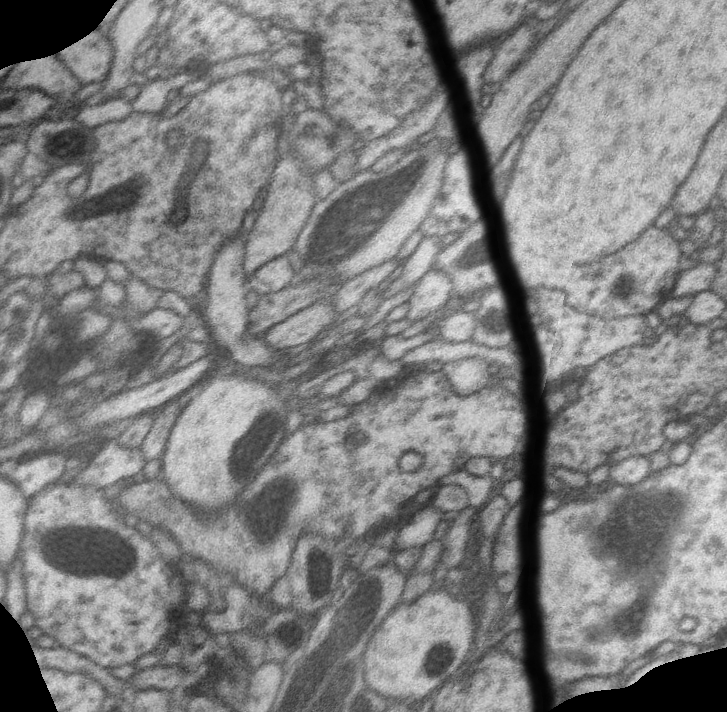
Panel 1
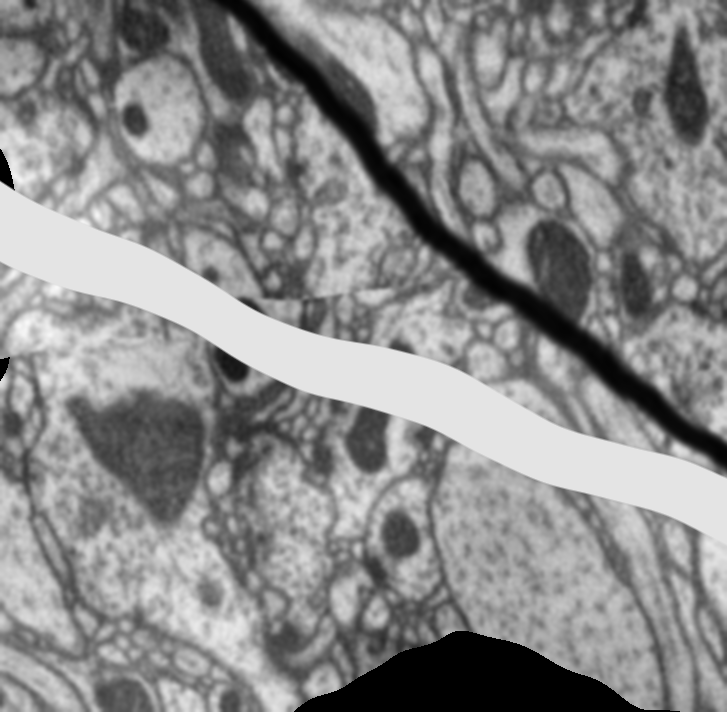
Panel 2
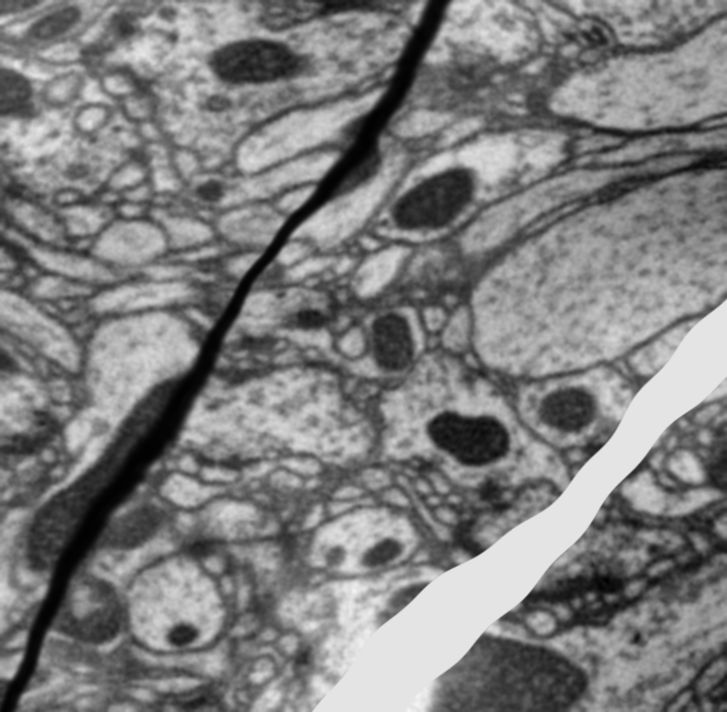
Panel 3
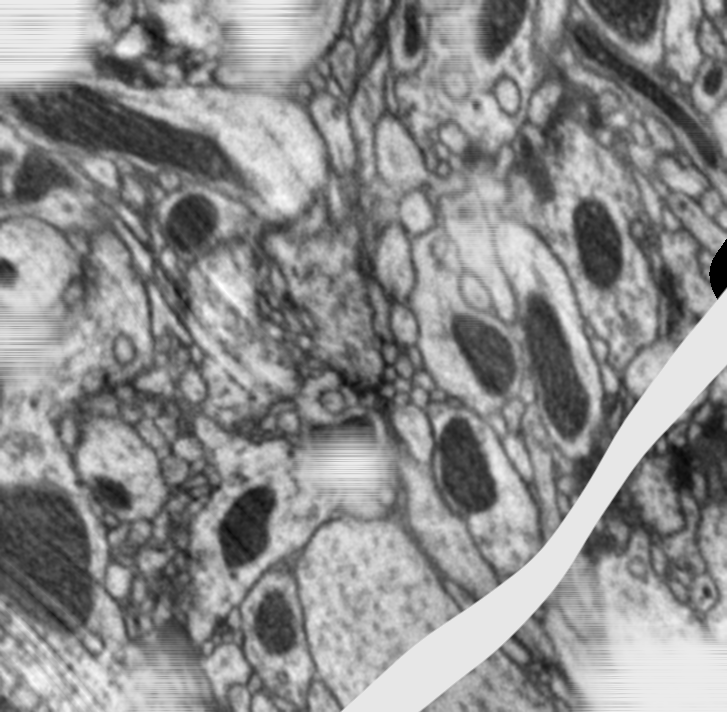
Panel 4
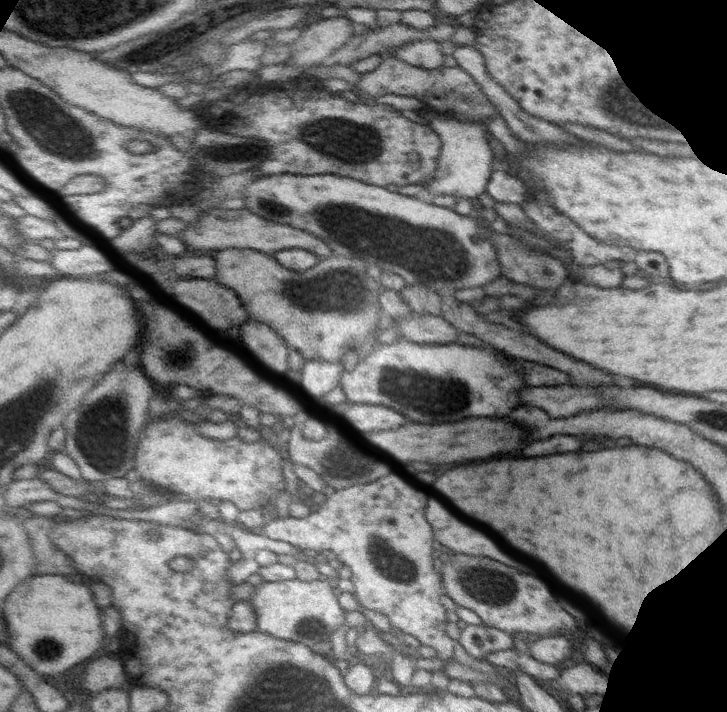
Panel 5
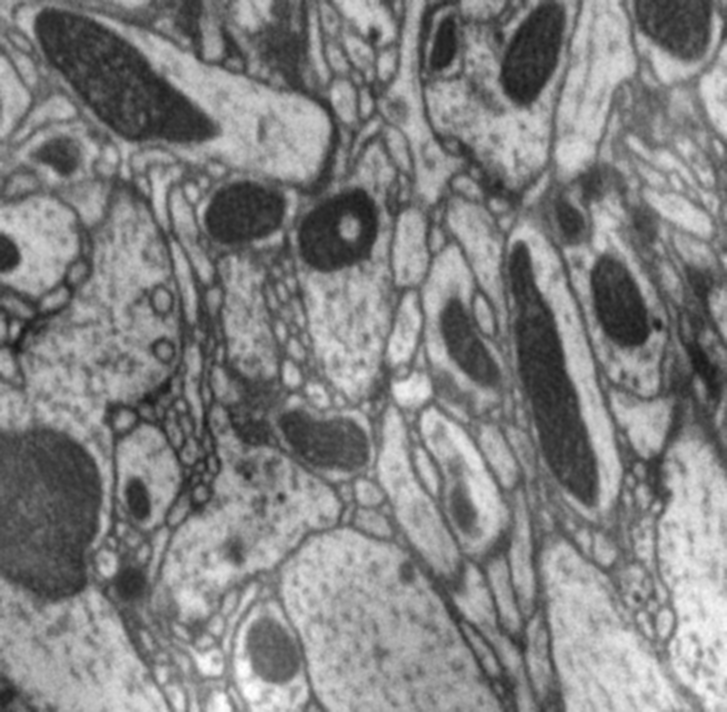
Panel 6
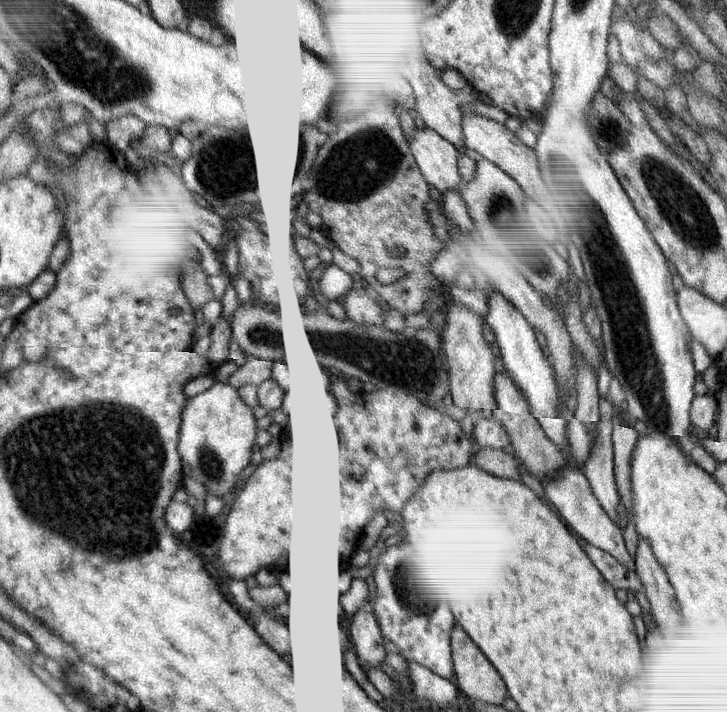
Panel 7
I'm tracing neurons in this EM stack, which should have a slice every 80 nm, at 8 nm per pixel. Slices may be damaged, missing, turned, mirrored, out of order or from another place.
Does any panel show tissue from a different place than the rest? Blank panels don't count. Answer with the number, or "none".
none

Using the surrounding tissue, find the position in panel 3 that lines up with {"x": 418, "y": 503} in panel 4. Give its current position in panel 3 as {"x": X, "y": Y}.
{"x": 457, "y": 256}

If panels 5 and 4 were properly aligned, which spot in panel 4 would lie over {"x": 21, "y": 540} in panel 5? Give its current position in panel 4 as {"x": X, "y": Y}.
{"x": 69, "y": 199}

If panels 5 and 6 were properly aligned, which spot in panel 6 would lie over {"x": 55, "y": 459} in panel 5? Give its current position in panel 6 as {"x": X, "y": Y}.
{"x": 194, "y": 178}

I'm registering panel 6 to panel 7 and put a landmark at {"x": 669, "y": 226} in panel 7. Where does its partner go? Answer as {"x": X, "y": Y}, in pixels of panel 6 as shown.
{"x": 602, "y": 320}

